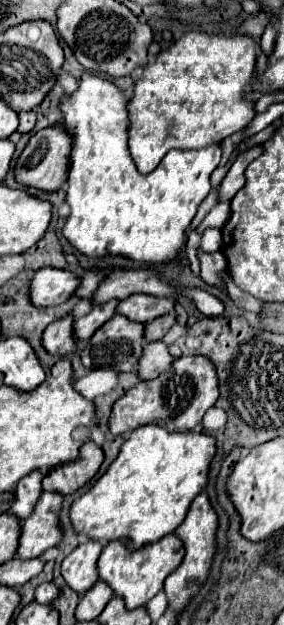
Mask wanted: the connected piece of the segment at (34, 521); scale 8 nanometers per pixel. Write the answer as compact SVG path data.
M43 492L33 514L23 522L23 532L19 538L17 554L21 558L35 558L47 548L61 542L63 530L59 522L59 512L63 506L63 494Z

